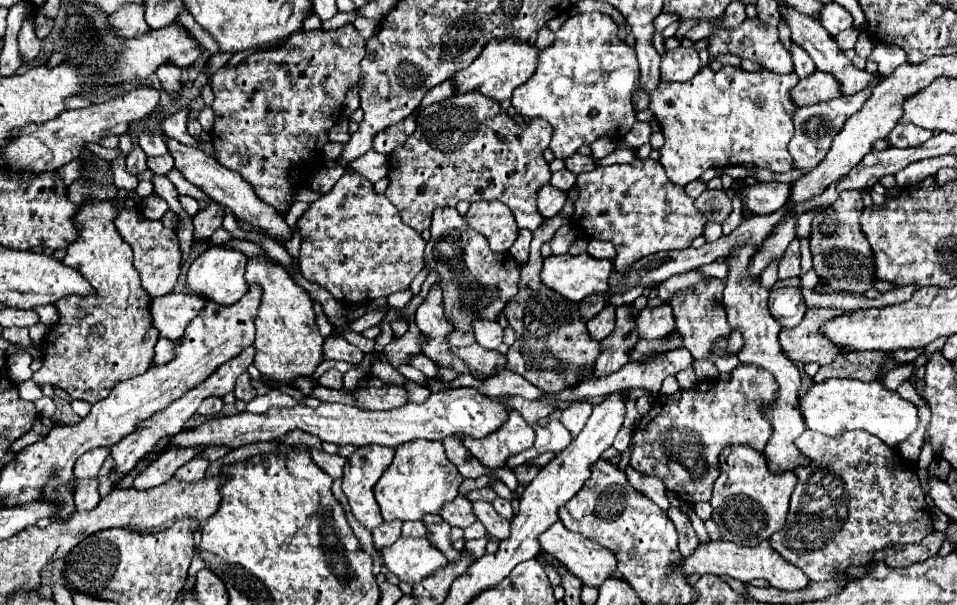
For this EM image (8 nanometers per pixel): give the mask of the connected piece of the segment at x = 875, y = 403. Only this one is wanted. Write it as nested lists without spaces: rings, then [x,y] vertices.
[[[832,378],[822,384],[812,384],[808,392],[800,396],[800,412],[804,414],[806,428],[820,434],[840,436],[848,430],[866,430],[892,448],[906,440],[918,426],[918,408],[900,398],[898,392],[886,390],[878,380],[858,382]]]

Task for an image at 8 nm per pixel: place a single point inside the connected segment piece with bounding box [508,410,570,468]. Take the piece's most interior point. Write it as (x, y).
(555, 437)

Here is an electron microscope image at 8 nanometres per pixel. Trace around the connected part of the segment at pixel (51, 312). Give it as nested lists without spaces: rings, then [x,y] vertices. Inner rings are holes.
[[[50,304],[48,306],[40,306],[40,308],[34,308],[38,314],[40,314],[40,322],[46,324],[46,326],[54,326],[56,320],[58,320],[58,312],[56,308],[52,308]]]

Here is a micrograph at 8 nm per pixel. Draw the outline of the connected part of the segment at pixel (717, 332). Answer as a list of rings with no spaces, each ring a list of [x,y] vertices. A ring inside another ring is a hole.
[[[712,278],[706,280],[704,284],[696,284],[696,292],[676,292],[676,296],[672,296],[670,300],[670,306],[676,314],[676,330],[684,336],[684,346],[692,352],[692,356],[712,360],[720,372],[732,372],[738,366],[736,356],[714,356],[712,352],[712,344],[720,336],[730,334],[726,312],[722,308],[712,308],[712,300],[722,300],[722,290],[724,290],[724,280]]]

